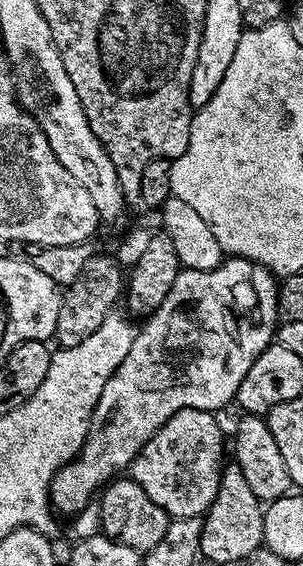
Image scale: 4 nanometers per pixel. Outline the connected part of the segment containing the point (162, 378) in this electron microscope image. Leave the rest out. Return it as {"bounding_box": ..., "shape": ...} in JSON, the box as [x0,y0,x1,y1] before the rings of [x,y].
{"bounding_box":[49,256,279,516],"shape":[[[229,256],[213,270],[186,270],[178,274],[171,292],[159,308],[144,319],[145,327],[133,335],[131,352],[123,356],[123,364],[107,380],[103,396],[89,421],[89,431],[76,459],[61,467],[49,486],[49,501],[54,511],[76,516],[86,509],[89,501],[98,497],[106,484],[132,467],[135,456],[175,416],[175,412],[195,408],[217,412],[220,406],[232,403],[237,396],[247,368],[275,338],[278,325],[277,292],[279,282],[265,267],[246,258]]]}

